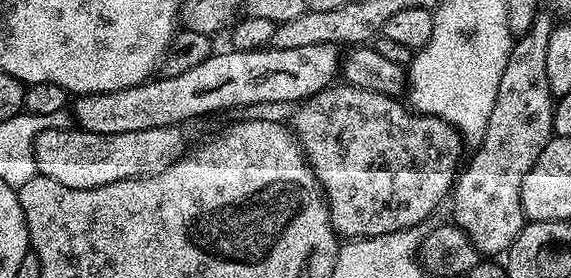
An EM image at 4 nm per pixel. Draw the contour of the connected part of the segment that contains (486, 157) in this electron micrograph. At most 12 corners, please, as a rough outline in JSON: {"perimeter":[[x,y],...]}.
{"perimeter":[[549,24],[513,42],[484,139],[450,193],[485,256],[526,222],[522,177],[554,137]]}

